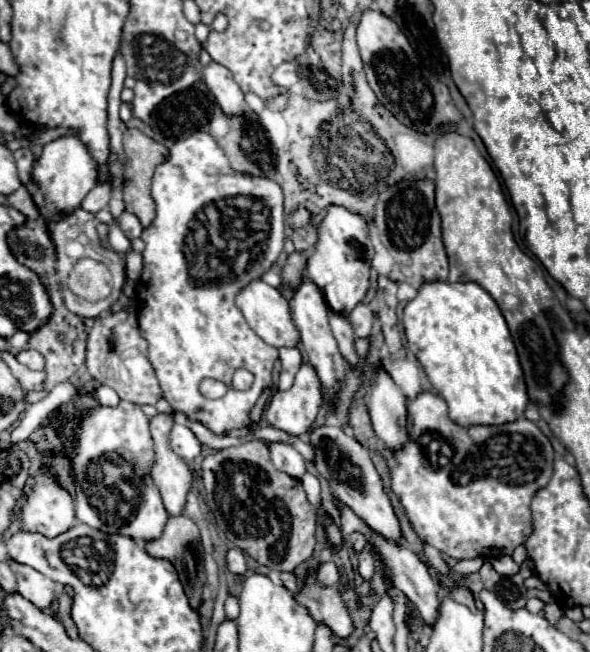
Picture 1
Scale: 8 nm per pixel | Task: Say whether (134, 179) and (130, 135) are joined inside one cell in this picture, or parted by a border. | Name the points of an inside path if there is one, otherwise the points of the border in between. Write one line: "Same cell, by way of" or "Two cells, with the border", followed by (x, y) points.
Same cell, by way of (137, 158)

